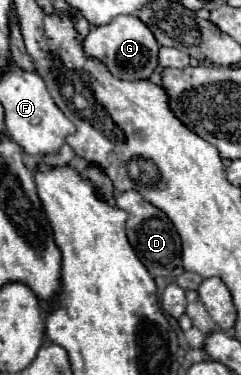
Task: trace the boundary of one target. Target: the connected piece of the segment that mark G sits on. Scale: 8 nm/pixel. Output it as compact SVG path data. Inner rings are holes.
M116 16L110 24L94 26L90 34L84 38L84 50L86 54L98 58L104 62L110 72L122 80L142 80L150 78L154 68L158 66L158 50L160 44L154 40L154 34L138 16Z

